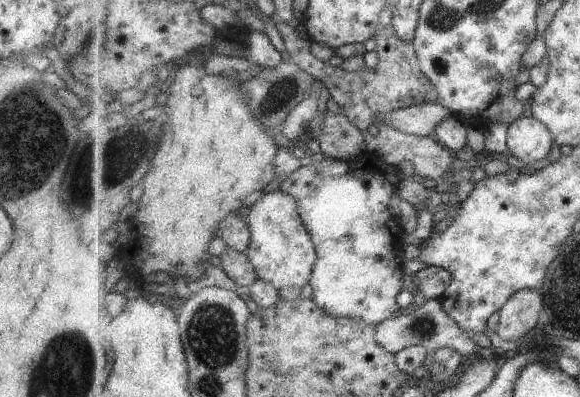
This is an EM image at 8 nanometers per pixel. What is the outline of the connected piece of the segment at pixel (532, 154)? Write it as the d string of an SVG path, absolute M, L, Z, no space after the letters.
M527 112L521 119L508 125L507 129L507 147L510 154L524 163L536 163L540 159L546 159L551 156L551 151L556 147L555 137L552 136L551 129L533 117L532 113Z

